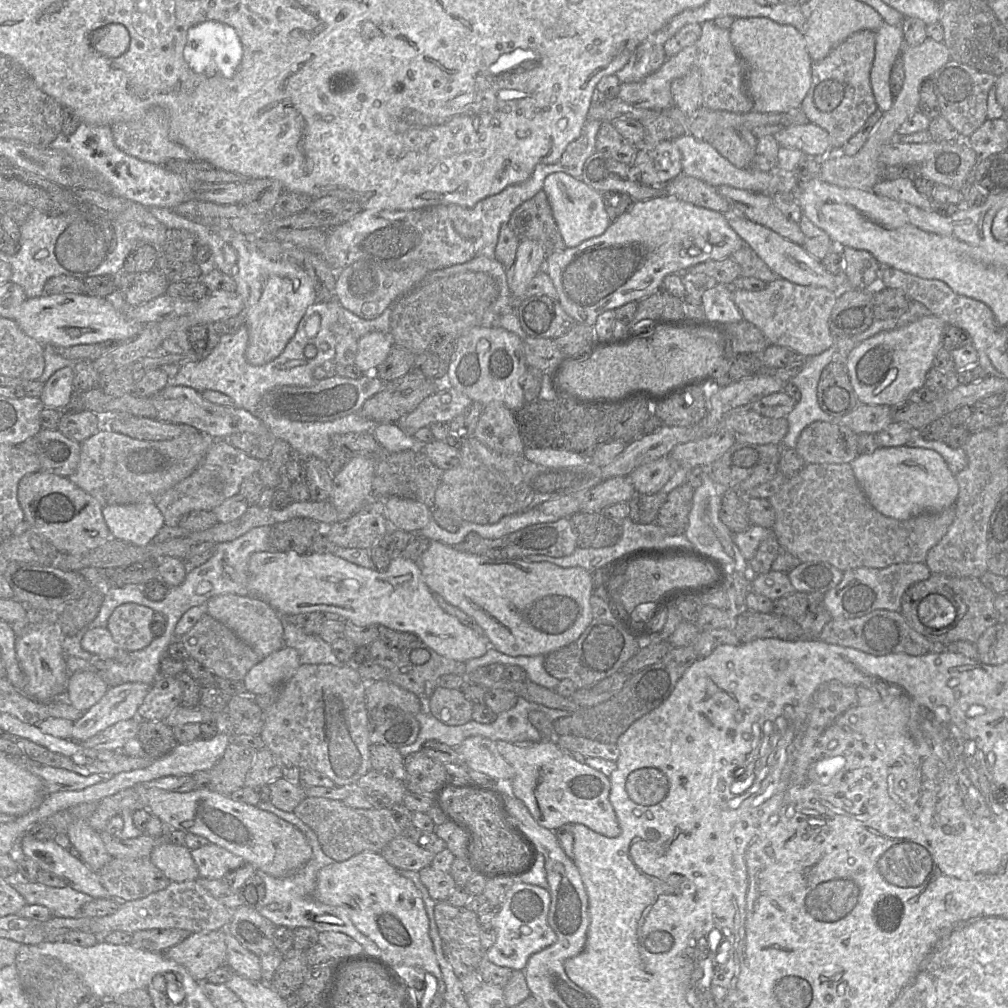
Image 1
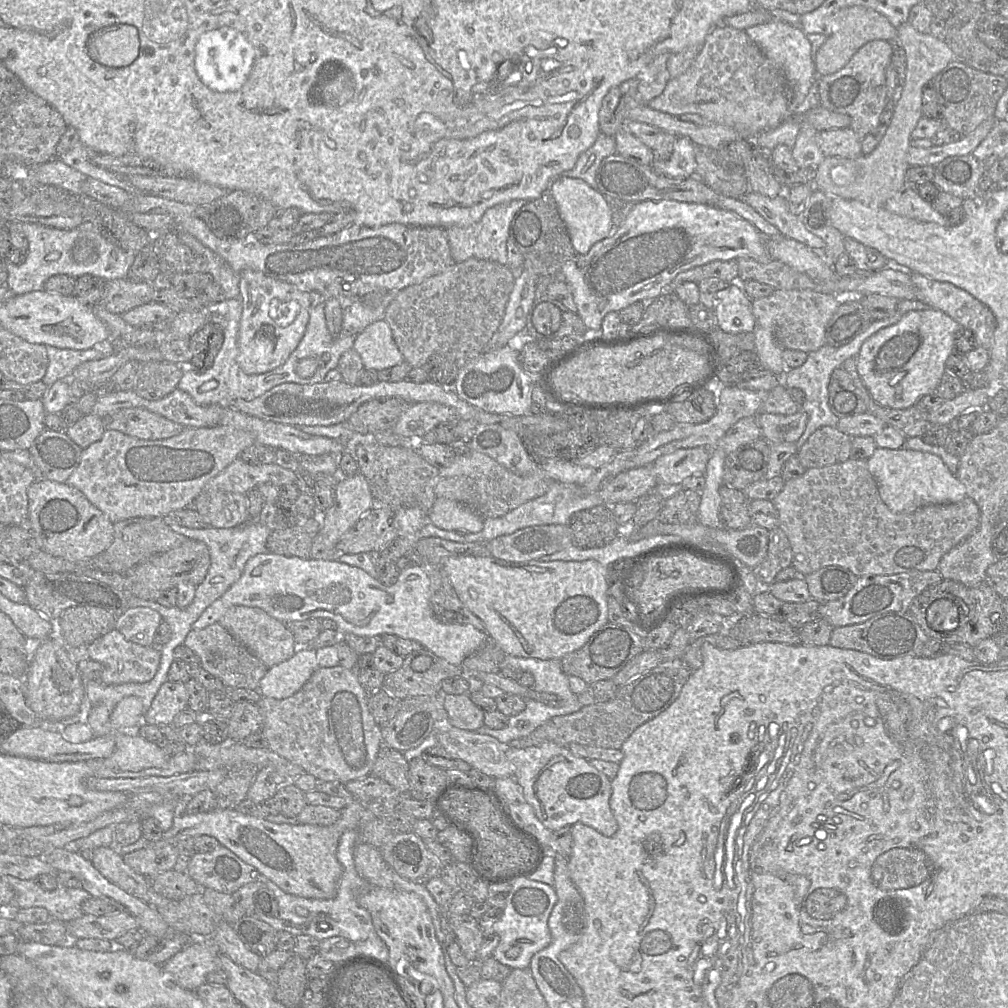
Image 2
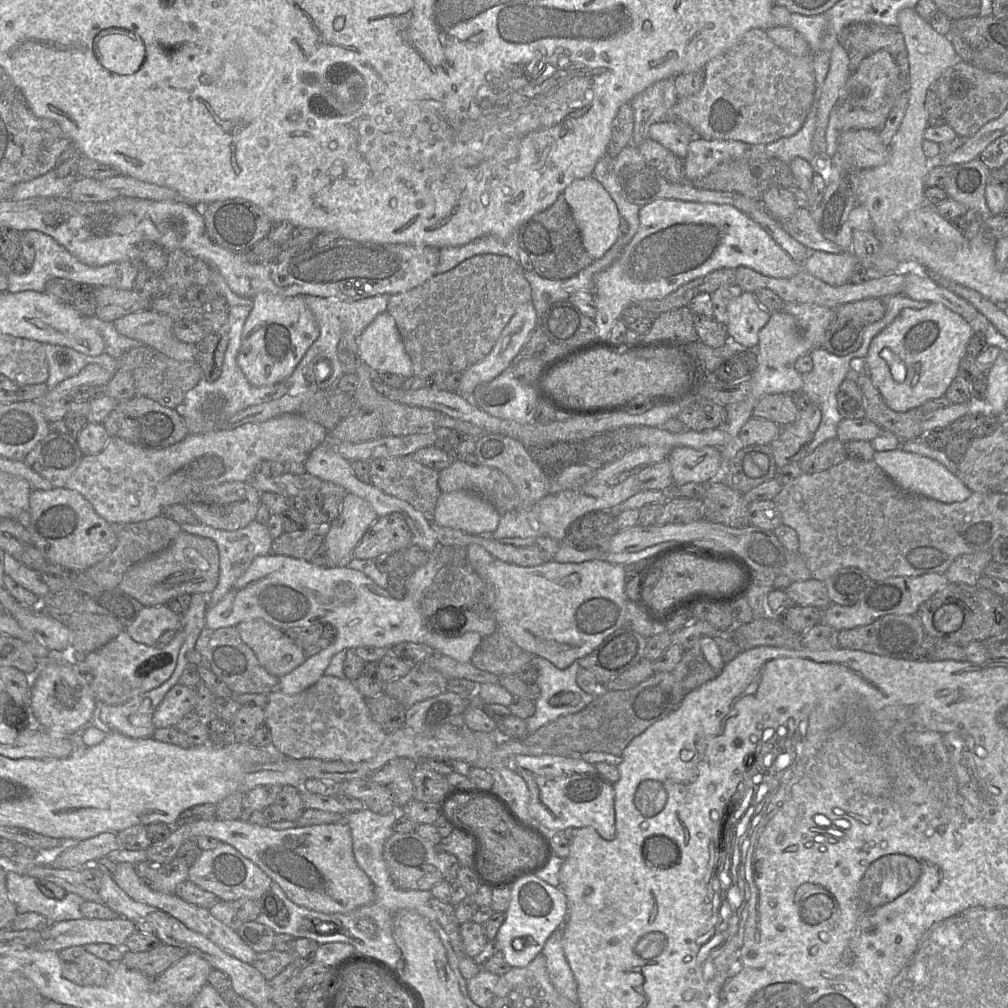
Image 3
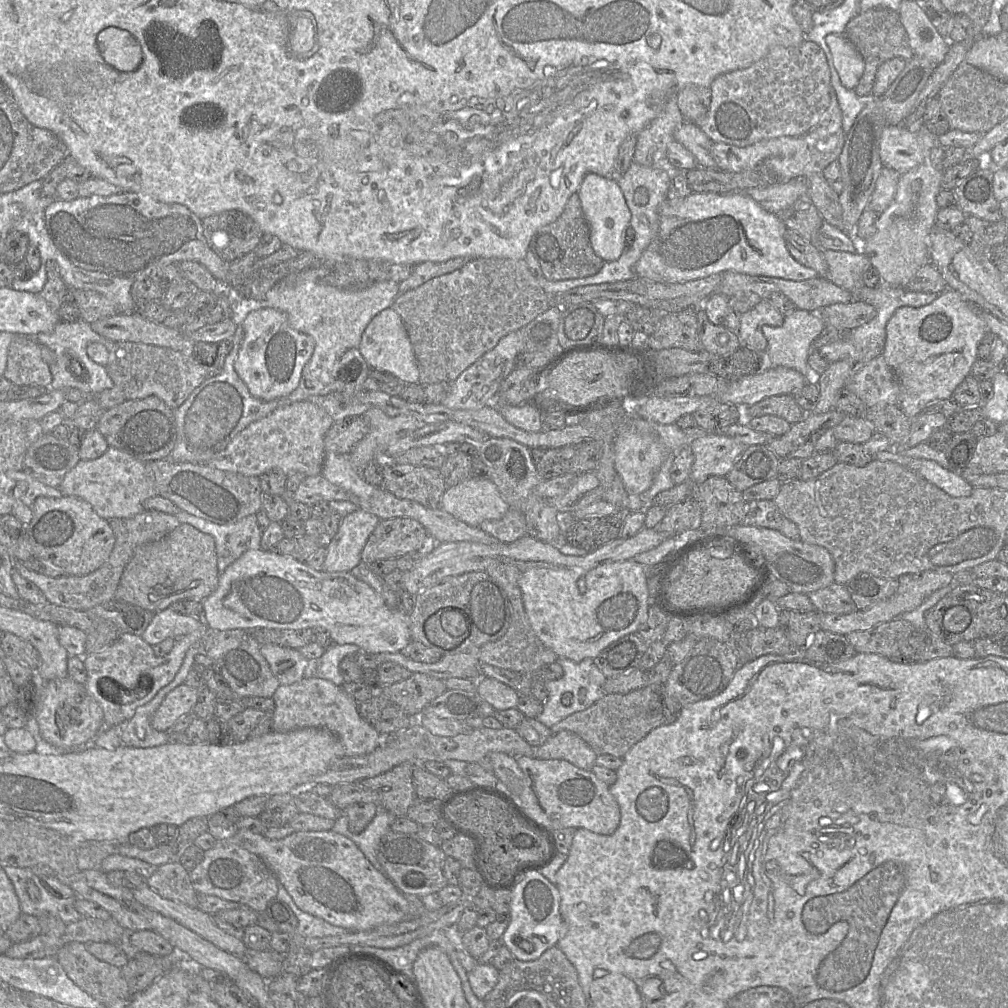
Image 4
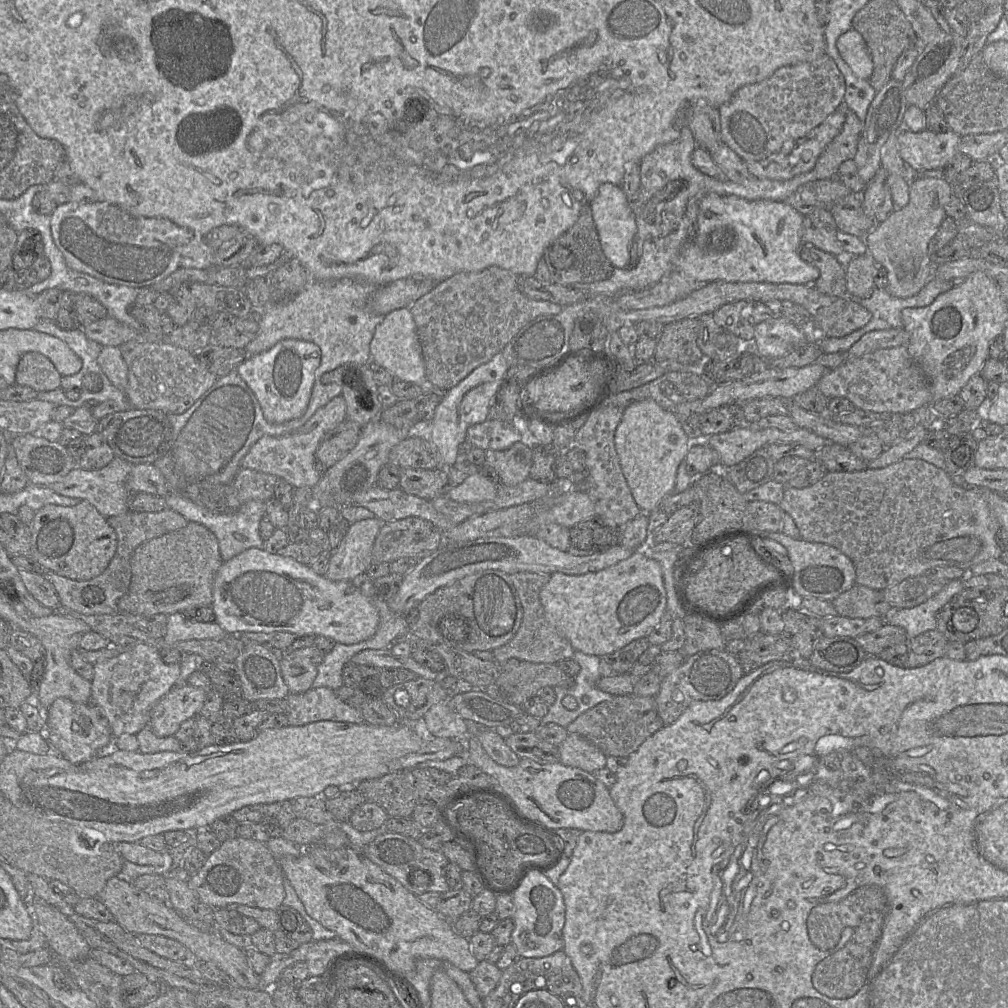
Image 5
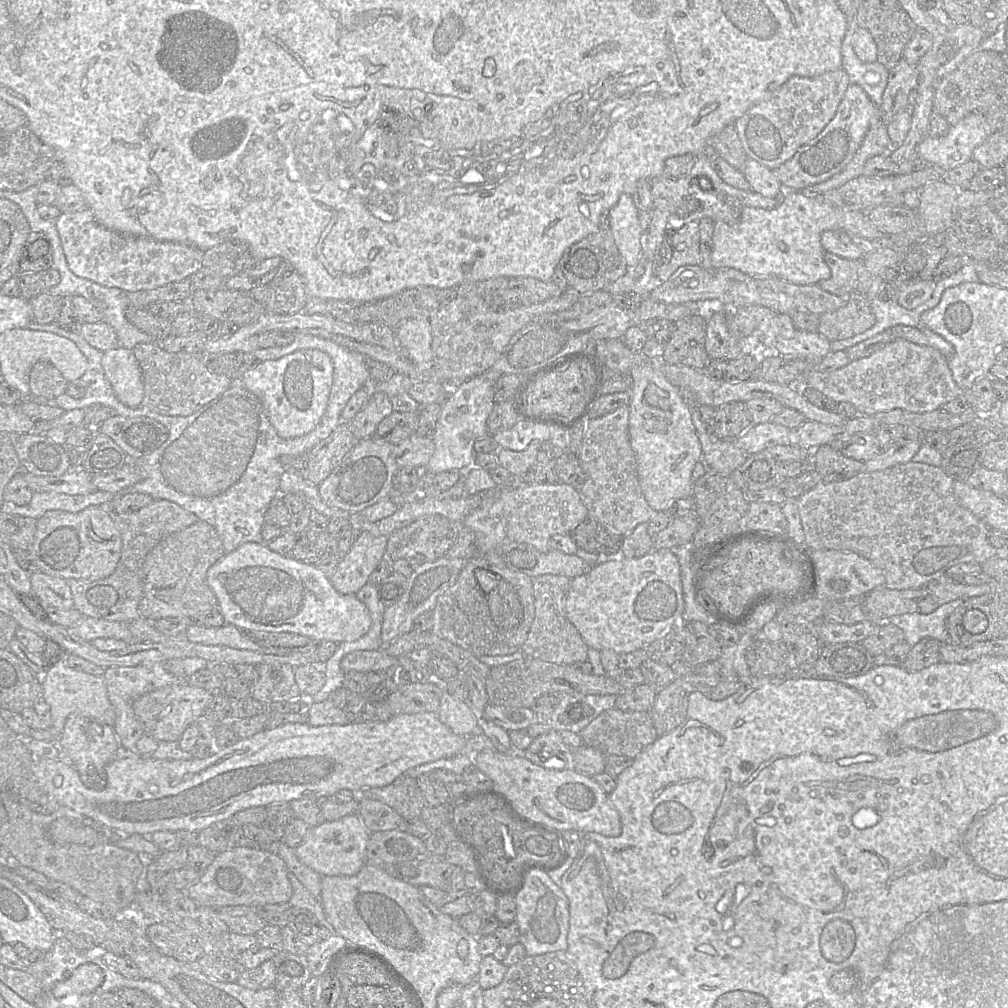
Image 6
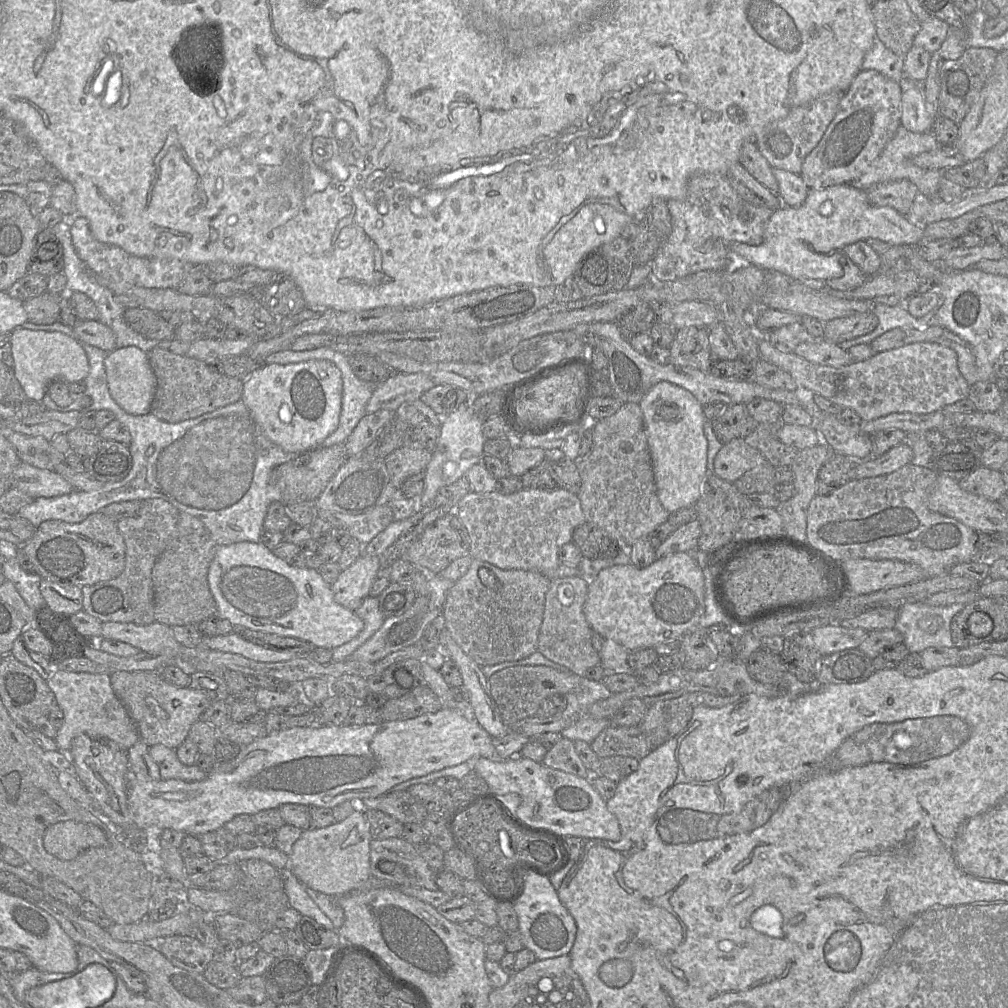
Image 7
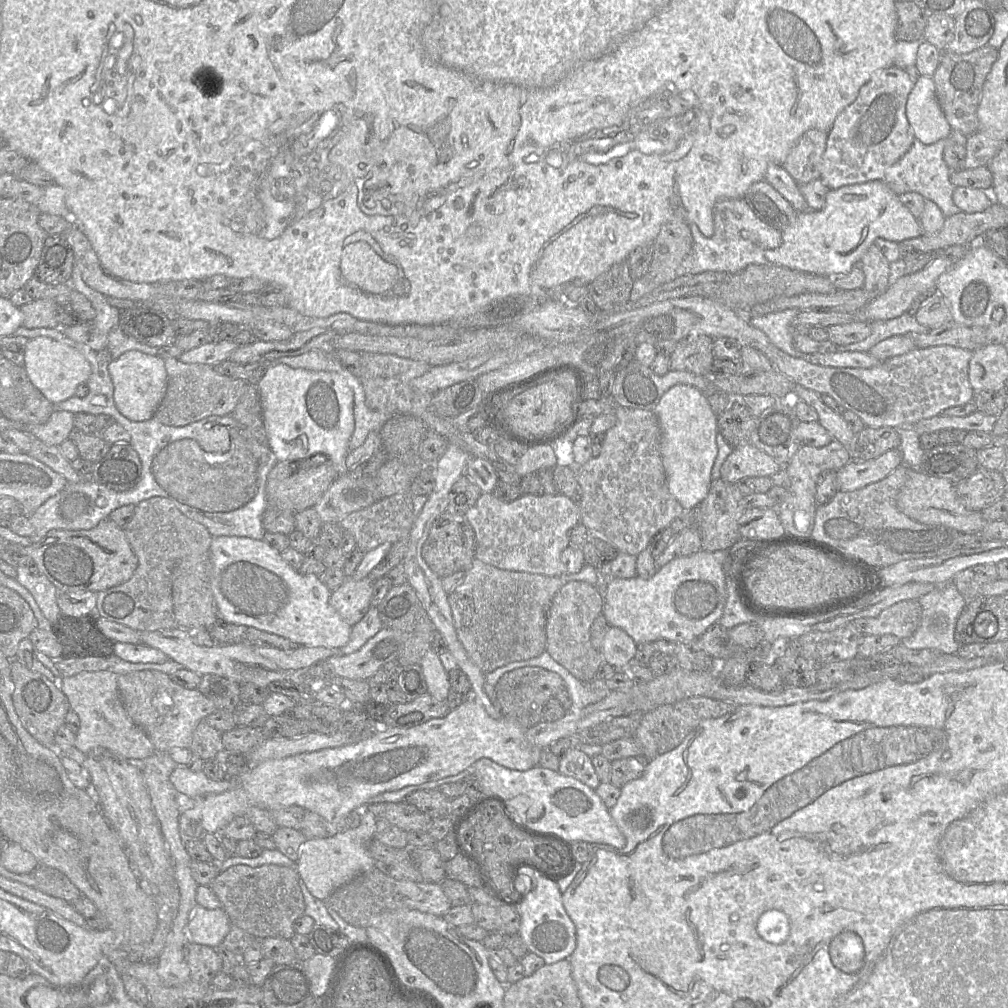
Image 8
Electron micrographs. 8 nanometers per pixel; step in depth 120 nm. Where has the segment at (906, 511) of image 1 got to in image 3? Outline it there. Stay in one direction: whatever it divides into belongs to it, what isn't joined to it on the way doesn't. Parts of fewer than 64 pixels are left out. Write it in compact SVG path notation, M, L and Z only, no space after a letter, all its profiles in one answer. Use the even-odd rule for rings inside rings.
M902 449L876 452L873 461L904 491L922 495L942 503L965 501L972 491L944 465L928 457Z

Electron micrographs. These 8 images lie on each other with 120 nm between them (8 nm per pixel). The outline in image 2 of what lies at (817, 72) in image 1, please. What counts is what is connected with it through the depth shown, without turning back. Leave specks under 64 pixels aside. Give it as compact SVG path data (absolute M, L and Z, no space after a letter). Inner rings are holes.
M871 40L864 44L839 71L818 76L819 106L830 111L846 114L851 118L850 127L862 139L880 124L880 116L887 104L886 69L891 64L894 43Z

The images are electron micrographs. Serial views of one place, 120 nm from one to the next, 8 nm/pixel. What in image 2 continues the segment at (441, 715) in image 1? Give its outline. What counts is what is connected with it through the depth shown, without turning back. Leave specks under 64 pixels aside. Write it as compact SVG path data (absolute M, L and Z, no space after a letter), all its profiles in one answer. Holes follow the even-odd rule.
M468 694L442 695L442 705L452 727L476 731L484 725L484 712L471 701Z

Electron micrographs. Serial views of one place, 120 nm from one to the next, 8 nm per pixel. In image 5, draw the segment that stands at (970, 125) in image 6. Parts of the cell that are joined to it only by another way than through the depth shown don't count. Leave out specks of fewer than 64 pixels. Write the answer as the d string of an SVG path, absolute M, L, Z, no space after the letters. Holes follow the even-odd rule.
M901 129L898 133L899 155L913 172L944 169L958 154L961 136L948 130L946 133L934 133L927 129L912 132Z

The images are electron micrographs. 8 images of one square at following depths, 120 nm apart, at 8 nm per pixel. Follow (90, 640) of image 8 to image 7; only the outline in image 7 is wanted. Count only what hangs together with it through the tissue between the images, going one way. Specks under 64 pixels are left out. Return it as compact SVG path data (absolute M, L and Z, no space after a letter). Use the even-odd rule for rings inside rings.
M47 606L36 612L37 629L51 642L50 660L56 664L70 658L84 656L90 638L82 635L71 623L69 616L57 614Z

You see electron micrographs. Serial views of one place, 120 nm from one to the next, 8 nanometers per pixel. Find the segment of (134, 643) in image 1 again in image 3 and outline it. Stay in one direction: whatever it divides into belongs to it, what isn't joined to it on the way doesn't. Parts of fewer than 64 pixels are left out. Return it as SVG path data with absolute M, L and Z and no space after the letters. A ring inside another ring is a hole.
M166 605L144 606L134 622L125 628L125 631L134 641L154 646L165 631L177 632L181 626L181 615L176 614Z

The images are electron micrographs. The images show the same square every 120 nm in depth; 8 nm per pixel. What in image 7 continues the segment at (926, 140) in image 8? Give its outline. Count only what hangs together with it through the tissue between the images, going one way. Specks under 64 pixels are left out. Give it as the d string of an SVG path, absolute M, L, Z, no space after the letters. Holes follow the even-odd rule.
M919 81L917 87L902 92L901 97L901 126L914 133L932 131L935 120L925 106L923 83Z

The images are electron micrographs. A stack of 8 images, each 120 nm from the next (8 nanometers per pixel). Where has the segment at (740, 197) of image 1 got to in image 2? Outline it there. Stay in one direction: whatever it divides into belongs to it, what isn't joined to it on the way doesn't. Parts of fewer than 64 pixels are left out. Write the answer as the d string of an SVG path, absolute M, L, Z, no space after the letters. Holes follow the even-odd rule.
M750 190L741 197L741 200L777 227L783 236L801 242L820 253L824 250L826 244L823 239L811 233L803 224L800 216L790 211L783 195L771 198Z

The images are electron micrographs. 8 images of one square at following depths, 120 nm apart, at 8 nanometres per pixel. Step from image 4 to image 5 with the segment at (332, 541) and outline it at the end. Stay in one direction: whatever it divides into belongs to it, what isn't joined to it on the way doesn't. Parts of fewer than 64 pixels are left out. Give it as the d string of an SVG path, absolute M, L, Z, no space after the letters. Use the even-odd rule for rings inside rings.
M370 518L350 524L337 548L332 550L325 577L331 581L352 581L366 573L372 562L372 548L383 522Z

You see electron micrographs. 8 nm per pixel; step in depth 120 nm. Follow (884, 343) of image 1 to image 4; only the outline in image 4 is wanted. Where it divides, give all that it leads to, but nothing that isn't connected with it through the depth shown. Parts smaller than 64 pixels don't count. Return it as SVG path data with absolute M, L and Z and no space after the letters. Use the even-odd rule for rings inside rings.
M946 289L928 305L897 309L887 323L882 356L899 379L901 393L898 406L910 419L918 417L929 403L951 398L957 386L970 375L978 359L978 345L988 333L988 327L976 307L959 292Z

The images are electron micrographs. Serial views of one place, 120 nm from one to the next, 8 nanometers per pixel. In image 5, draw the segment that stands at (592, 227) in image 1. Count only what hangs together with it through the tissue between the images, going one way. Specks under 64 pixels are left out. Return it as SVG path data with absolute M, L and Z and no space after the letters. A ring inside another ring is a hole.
M603 183L589 203L589 207L605 256L615 268L627 268L630 264L630 251L636 237L637 225L622 188L613 183Z

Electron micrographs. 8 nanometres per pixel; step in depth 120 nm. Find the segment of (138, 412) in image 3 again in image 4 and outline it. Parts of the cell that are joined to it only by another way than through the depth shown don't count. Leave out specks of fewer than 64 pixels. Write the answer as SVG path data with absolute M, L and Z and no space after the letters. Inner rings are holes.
M155 396L142 400L126 400L120 405L104 410L96 429L109 446L118 448L140 461L165 460L169 458L177 437L174 410Z

